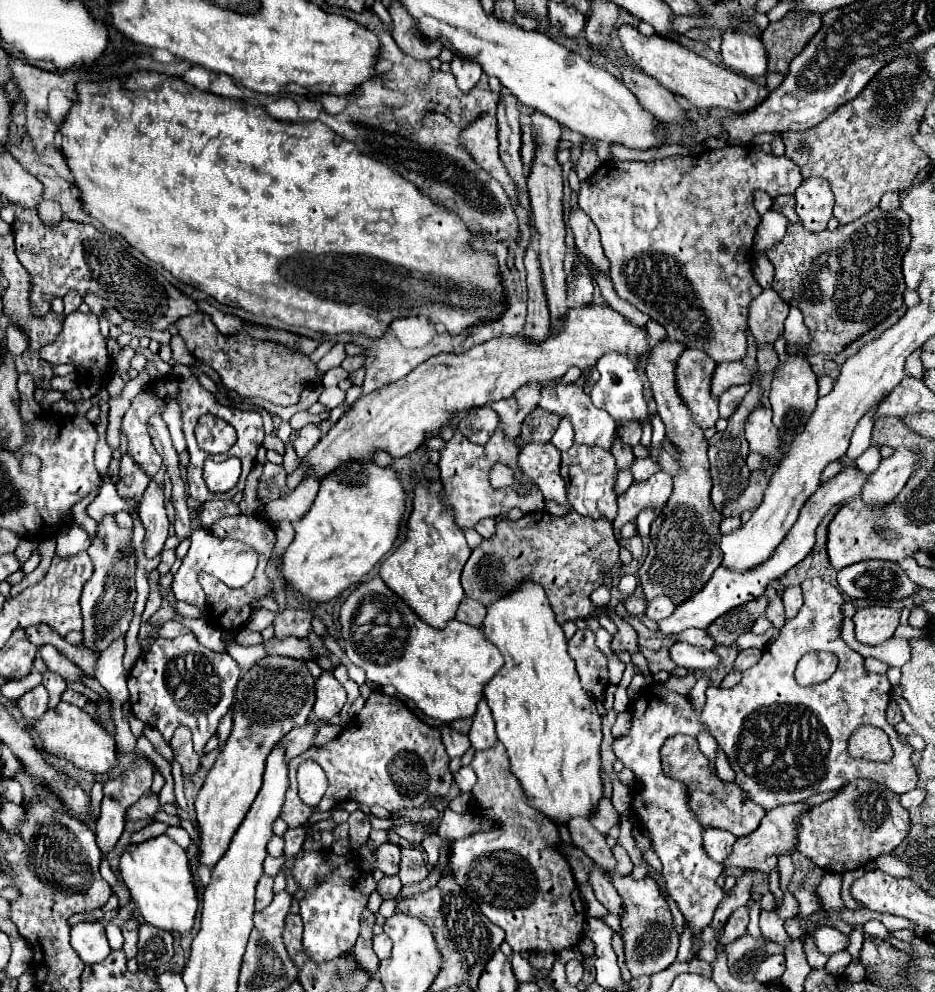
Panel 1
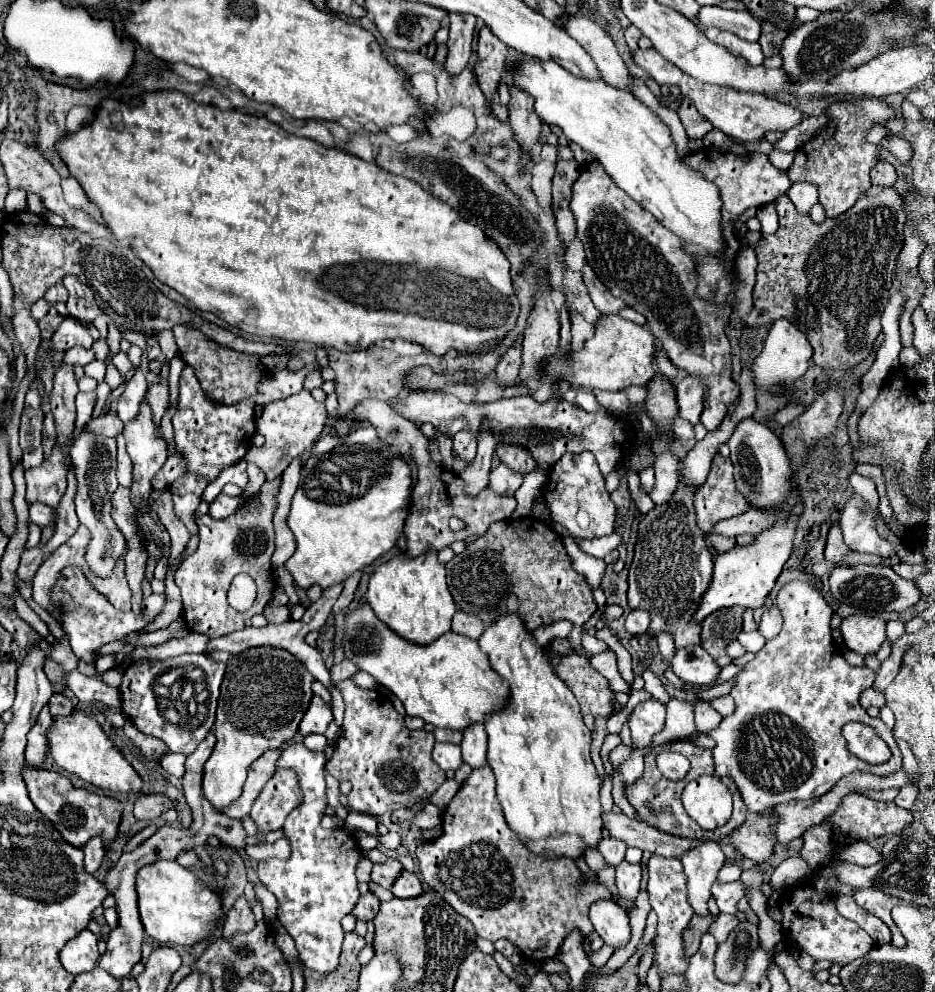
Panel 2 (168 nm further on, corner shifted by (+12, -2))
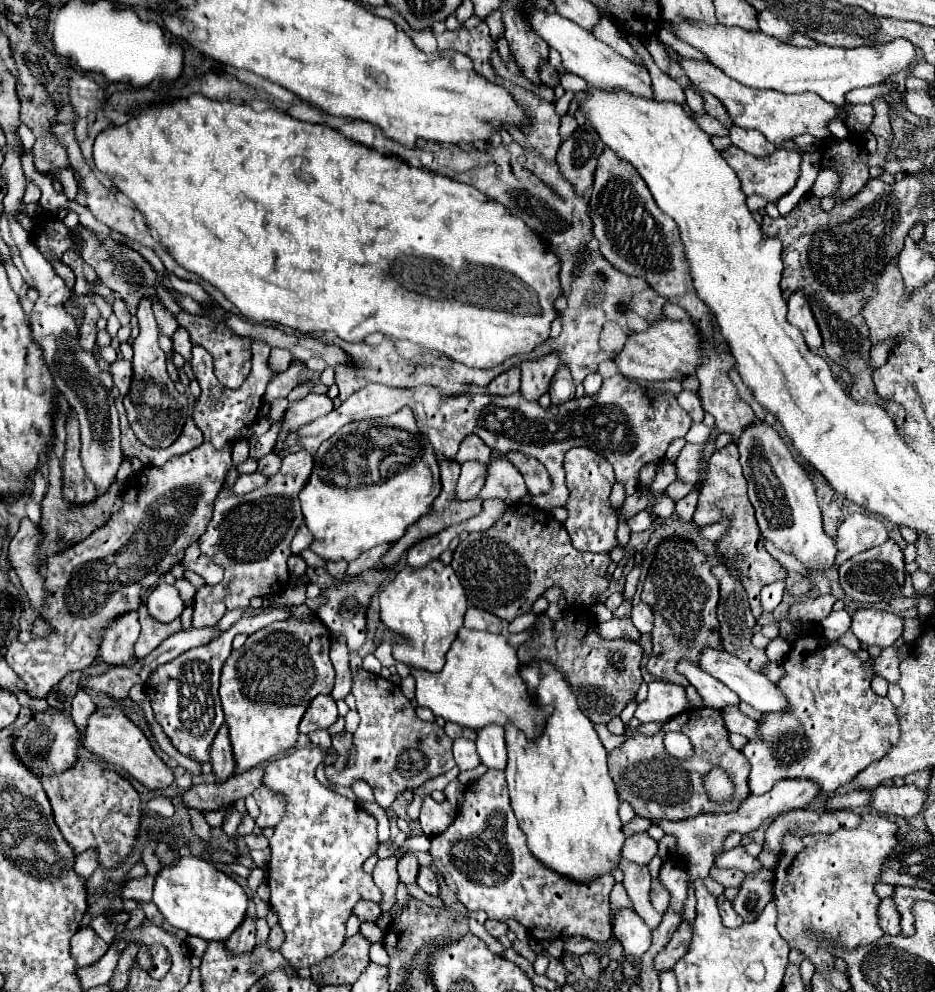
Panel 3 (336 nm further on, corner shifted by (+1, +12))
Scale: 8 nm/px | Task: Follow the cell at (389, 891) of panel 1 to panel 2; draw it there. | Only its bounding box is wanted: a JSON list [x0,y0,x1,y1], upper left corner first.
[352,891,380,921]

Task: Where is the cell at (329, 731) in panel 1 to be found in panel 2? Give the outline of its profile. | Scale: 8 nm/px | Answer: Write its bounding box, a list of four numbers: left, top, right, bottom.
[258,741,362,973]

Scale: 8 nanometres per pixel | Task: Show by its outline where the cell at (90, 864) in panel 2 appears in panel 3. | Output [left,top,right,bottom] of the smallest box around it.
[73,849,99,879]

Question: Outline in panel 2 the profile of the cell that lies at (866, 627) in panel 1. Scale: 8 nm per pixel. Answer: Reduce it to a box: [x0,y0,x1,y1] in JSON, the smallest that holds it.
[840,615,886,655]

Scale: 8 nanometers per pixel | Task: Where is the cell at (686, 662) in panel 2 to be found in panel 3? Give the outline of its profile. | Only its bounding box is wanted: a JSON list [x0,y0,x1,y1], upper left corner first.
[699,649,789,713]

